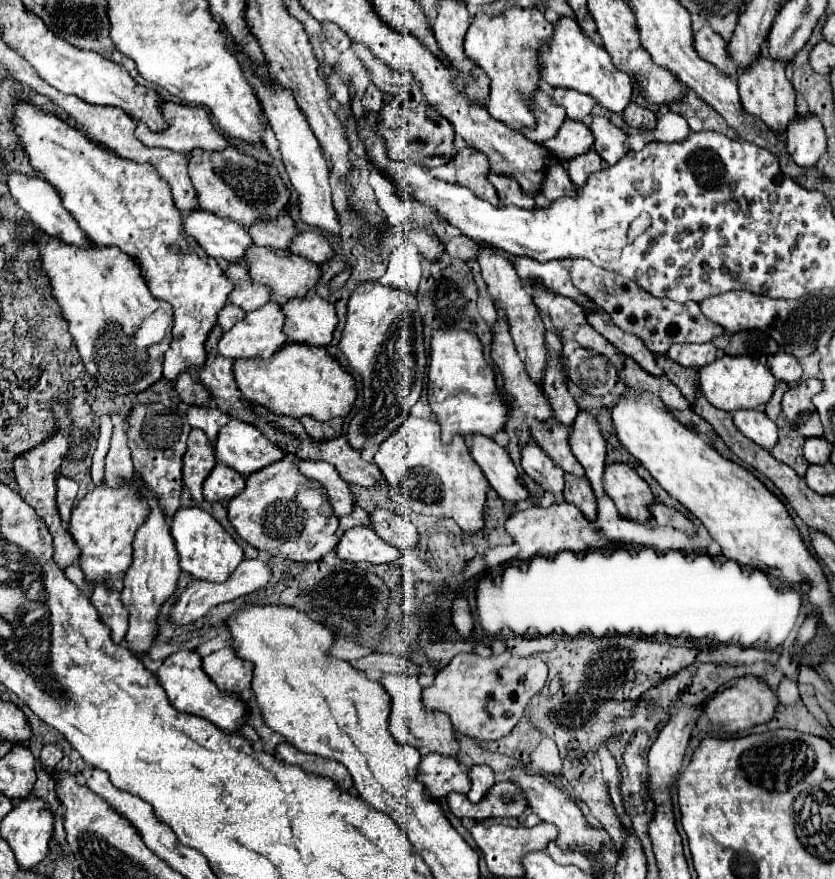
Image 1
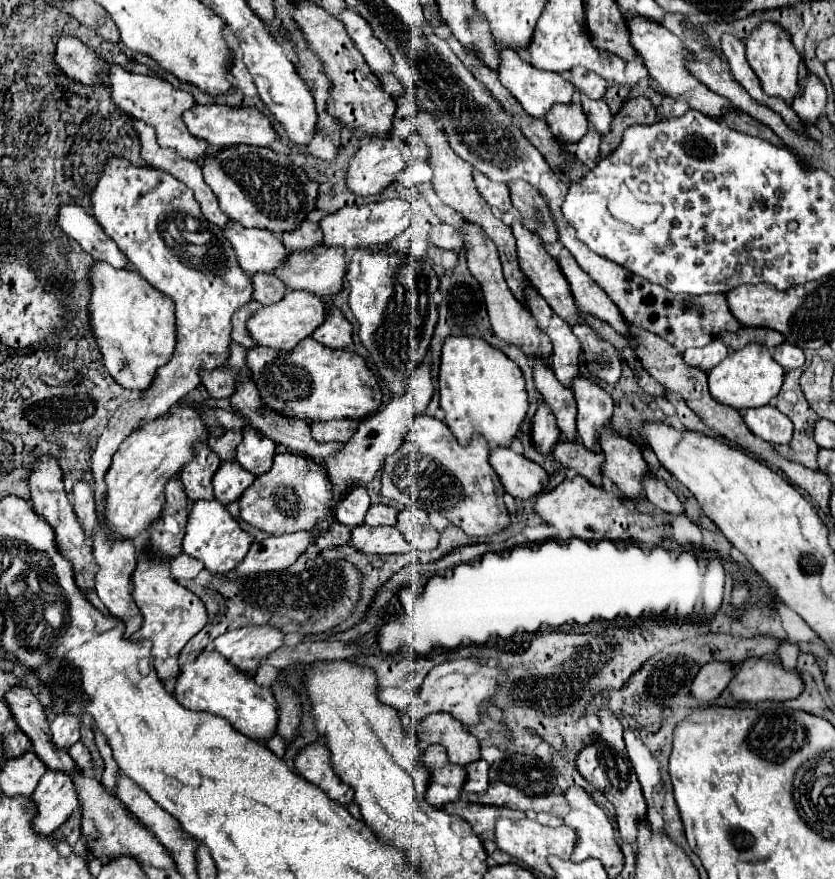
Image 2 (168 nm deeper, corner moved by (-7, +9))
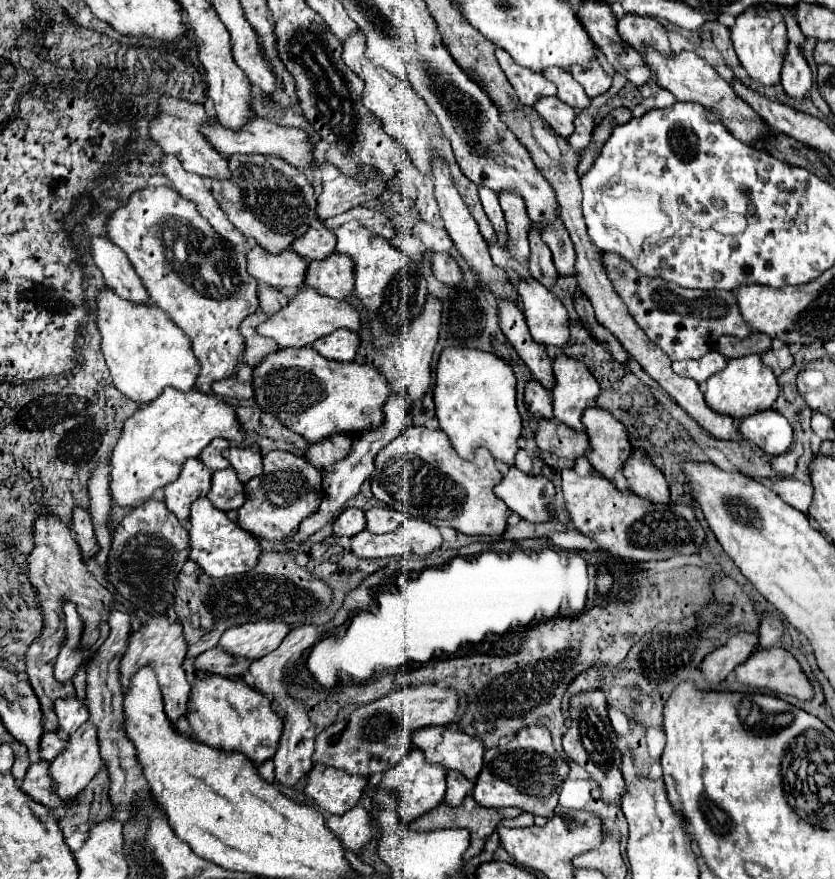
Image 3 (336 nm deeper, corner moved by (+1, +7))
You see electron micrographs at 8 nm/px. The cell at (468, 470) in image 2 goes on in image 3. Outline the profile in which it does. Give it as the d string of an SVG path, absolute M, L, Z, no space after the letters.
M408 427L392 443L388 443L386 449L382 449L376 455L372 493L388 507L402 511L408 517L426 519L436 527L454 527L456 531L466 535L498 537L504 533L506 519L510 515L510 509L506 507L506 503L502 503L502 499L498 499L492 491L500 481L502 481L502 473L496 467L496 459L492 459L492 455L486 449L478 449L476 457L472 461L466 461L454 451L450 439L442 429L432 431L426 427Z

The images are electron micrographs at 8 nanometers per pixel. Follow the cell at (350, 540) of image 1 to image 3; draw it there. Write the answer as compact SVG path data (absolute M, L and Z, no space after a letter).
M364 529L360 535L352 537L352 553L364 559L394 557L394 555L404 555L404 547L398 543L396 533L374 535Z

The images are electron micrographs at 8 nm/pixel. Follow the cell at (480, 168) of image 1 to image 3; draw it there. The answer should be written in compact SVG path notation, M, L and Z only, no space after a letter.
M482 187L482 189L480 189L480 201L482 201L482 207L484 207L486 217L488 217L490 223L494 225L498 243L500 243L502 247L506 247L506 221L504 221L500 203L498 203L498 195L496 195L494 191Z

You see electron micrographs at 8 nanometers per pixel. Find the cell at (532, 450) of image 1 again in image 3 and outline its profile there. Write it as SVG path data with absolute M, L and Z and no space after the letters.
M526 381L526 391L524 391L524 403L528 407L528 413L532 419L546 417L552 419L552 401L550 393L538 383L538 381Z

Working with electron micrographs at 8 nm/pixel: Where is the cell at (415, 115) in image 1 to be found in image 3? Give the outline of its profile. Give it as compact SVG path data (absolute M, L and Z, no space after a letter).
M340 175L334 181L322 183L318 193L318 205L316 205L318 221L324 223L328 217L340 215L356 205L364 205L380 197L382 191L386 191L386 183L384 181L380 183L374 177L366 177L364 181L358 181L354 177Z

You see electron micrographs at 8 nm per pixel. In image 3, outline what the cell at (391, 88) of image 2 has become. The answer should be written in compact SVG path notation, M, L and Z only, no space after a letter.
M356 31L354 35L350 35L350 39L346 39L344 45L344 53L342 53L342 59L344 63L364 79L366 87L364 87L364 93L362 93L362 99L364 99L364 107L368 107L376 119L380 119L380 125L382 129L394 137L396 141L404 143L410 159L414 161L414 165L422 171L422 173L430 173L432 165L432 157L434 155L442 155L446 159L446 163L450 165L450 171L452 171L452 177L454 177L454 183L458 187L458 193L462 195L464 203L468 205L472 217L478 221L480 225L480 233L486 241L490 243L496 243L496 235L494 235L494 229L492 229L492 223L488 221L488 217L484 215L484 209L480 205L480 199L478 199L478 187L474 187L474 183L470 179L466 179L454 159L454 153L450 149L450 141L442 135L442 129L440 129L440 123L438 119L434 119L434 113L430 111L430 107L426 107L424 99L414 91L414 87L410 83L406 83L406 79L398 79L394 77L392 73L388 73L386 69L370 63L370 59L364 57L364 49L366 49L366 37L362 35L362 31Z

